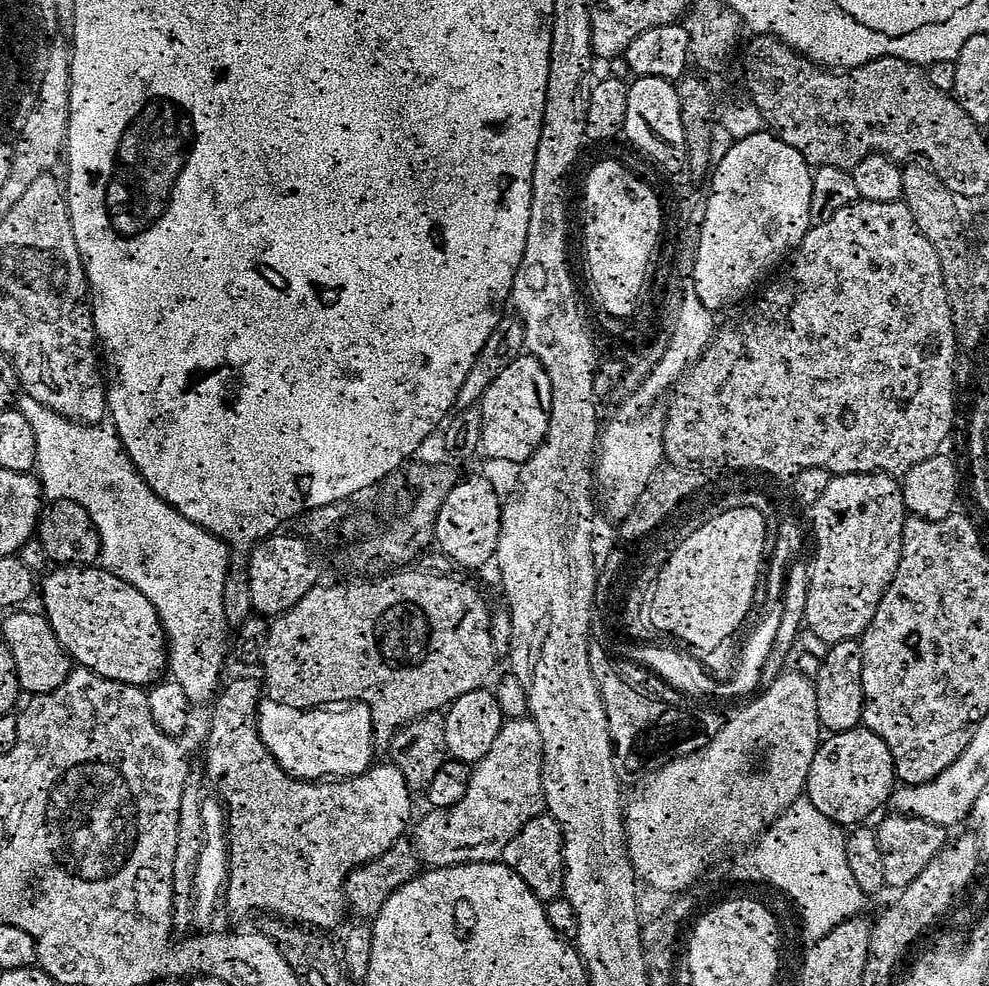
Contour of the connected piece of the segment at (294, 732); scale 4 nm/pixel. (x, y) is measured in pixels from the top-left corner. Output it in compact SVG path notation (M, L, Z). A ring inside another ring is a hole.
M263 699L257 705L257 728L268 752L297 779L347 778L362 773L372 764L374 733L369 707L360 701L298 708Z

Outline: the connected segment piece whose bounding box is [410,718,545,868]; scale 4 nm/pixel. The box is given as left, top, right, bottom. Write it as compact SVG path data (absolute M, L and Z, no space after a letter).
M508 718L498 730L490 750L470 768L466 794L454 806L432 808L415 821L410 843L421 865L448 868L452 864L496 862L506 850L506 842L532 816L545 811L542 768L542 734L531 718Z

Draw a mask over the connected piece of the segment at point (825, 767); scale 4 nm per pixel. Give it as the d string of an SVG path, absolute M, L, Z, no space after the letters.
M857 726L845 732L833 732L821 743L814 754L814 762L810 762L806 798L814 802L814 806L838 826L856 826L867 821L864 819L875 808L880 808L883 804L885 807L889 803L895 780L894 762L886 742L882 742L882 738L878 738L878 734L874 734L870 729Z

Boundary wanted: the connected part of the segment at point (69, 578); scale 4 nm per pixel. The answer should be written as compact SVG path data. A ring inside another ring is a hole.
M56 566L43 577L38 596L44 599L43 615L48 617L58 642L79 667L88 668L99 676L117 680L120 684L151 686L165 675L170 664L166 633L160 625L160 615L150 606L150 598L142 590L134 590L122 578L103 566Z

